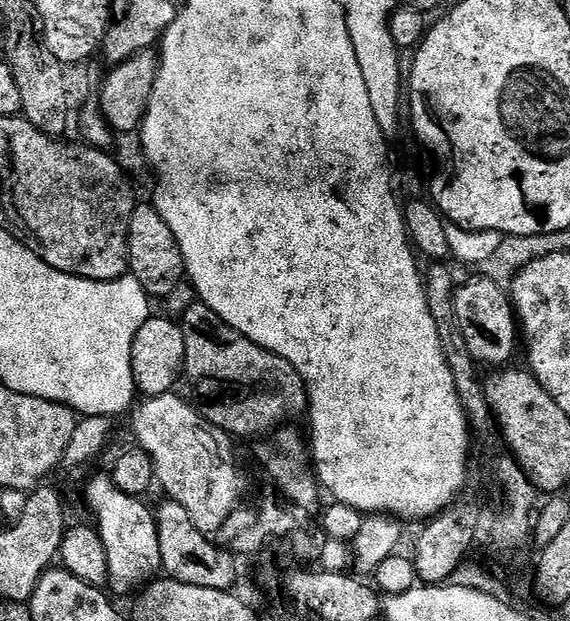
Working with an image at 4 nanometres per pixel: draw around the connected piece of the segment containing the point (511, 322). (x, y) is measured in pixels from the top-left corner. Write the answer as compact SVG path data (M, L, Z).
M483 275L460 281L453 295L457 327L466 341L470 355L477 366L504 367L518 349L518 322L512 307L512 298L505 286Z

